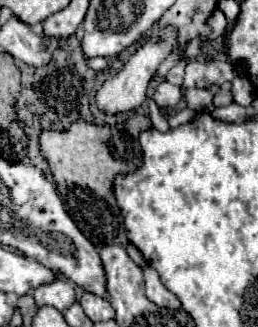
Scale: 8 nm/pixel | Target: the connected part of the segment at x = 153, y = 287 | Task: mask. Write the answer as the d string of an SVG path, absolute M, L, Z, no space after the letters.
M152 266L144 268L144 284L146 284L146 298L164 308L180 308L180 300L160 282L158 272Z

